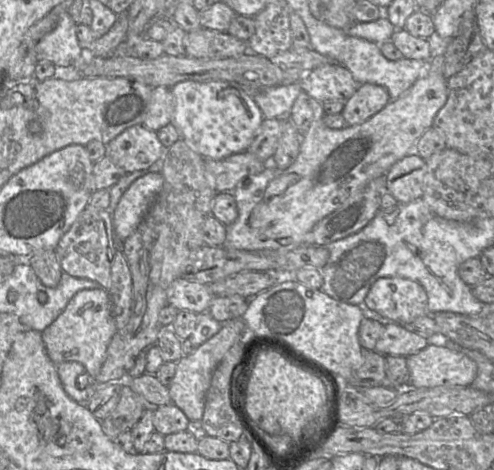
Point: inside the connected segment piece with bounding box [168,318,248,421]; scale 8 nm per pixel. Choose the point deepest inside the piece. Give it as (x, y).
(188, 389)

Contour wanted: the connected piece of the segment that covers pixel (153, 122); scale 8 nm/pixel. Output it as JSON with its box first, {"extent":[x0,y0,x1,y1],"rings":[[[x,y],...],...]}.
{"extent":[143,86,174,131],"rings":[[[159,86],[152,89],[149,108],[143,125],[149,130],[157,131],[172,123],[174,116],[174,97],[171,88]]]}

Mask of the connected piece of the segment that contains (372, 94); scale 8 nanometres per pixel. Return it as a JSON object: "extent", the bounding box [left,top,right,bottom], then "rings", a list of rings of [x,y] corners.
{"extent":[341,83,390,126],"rings":[[[363,83],[345,102],[341,112],[347,126],[361,124],[382,110],[390,101],[385,87]]]}

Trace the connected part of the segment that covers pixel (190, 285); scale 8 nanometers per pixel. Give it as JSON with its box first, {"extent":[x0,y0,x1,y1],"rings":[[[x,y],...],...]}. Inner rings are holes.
{"extent":[168,278,214,314],"rings":[[[177,278],[169,288],[168,304],[177,310],[188,310],[196,314],[207,312],[214,296],[207,284]]]}

